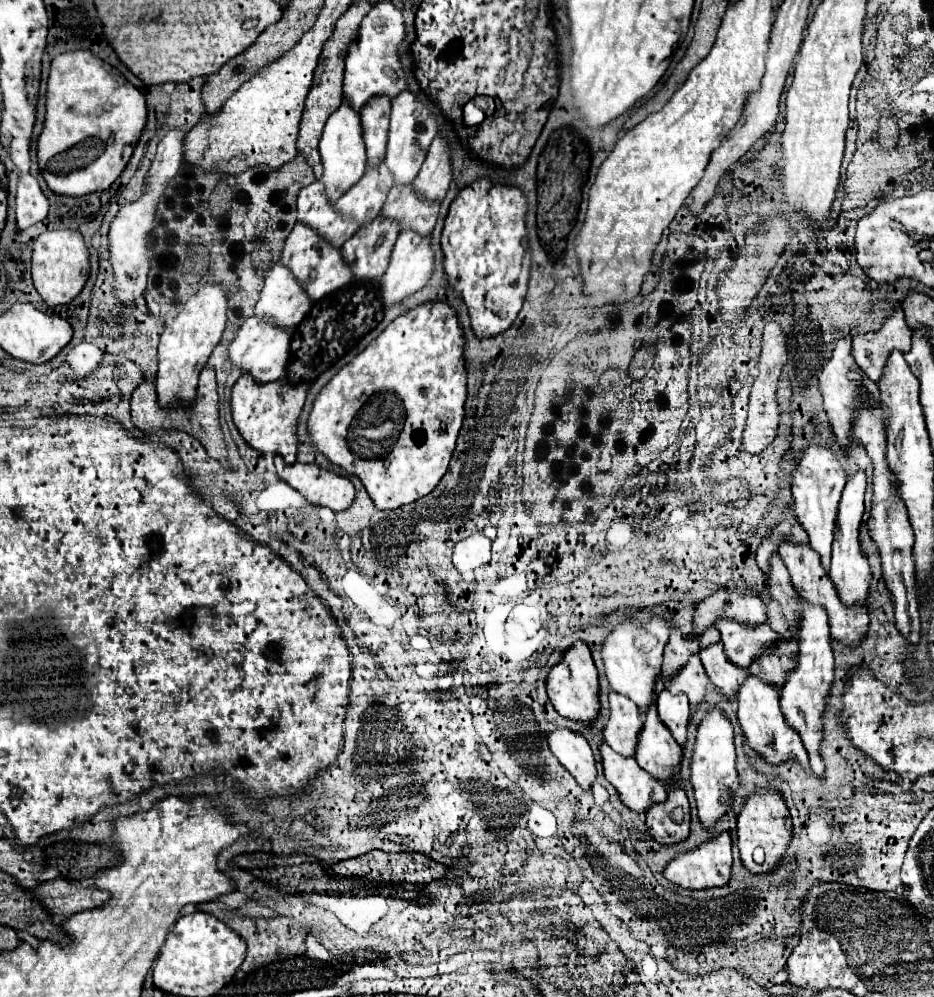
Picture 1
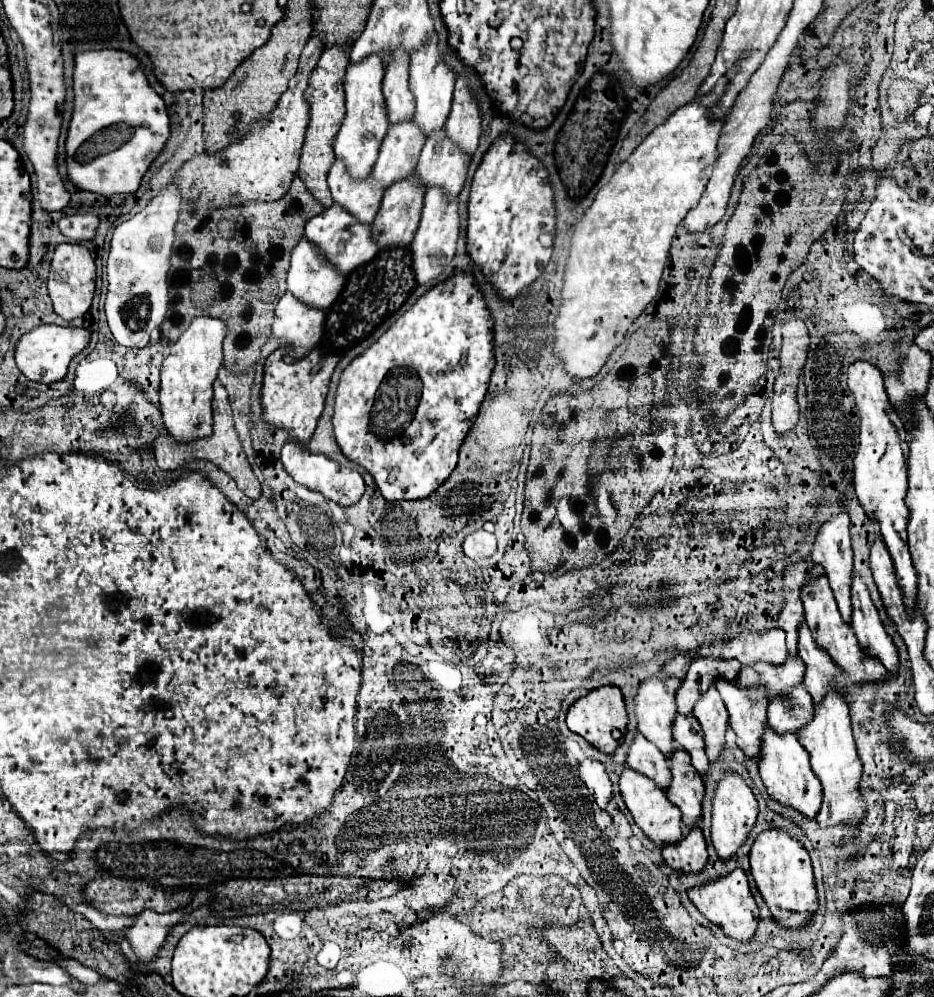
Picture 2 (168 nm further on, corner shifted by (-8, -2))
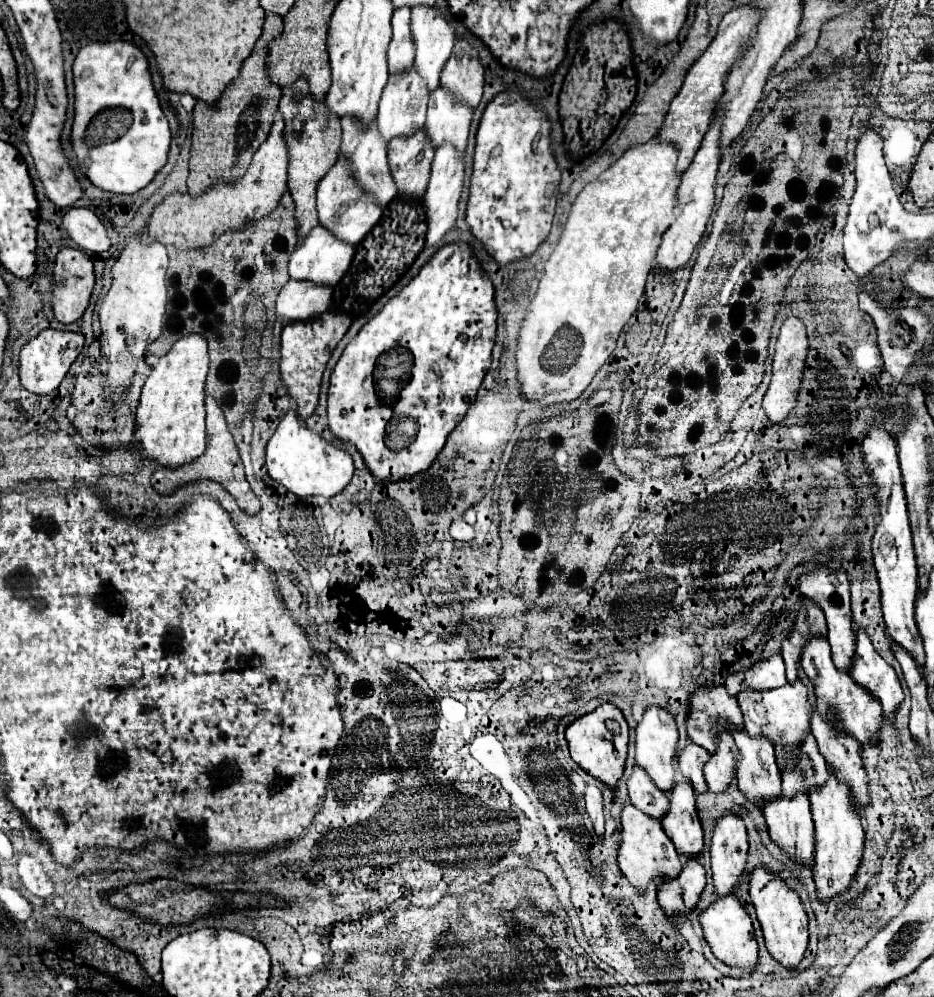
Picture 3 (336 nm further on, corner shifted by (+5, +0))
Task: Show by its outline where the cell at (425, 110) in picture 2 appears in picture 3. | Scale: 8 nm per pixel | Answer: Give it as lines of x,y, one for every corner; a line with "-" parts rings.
418,4
412,8
412,32
416,44
416,66
422,78
428,82
430,92
440,84
440,72
450,58
456,30
442,16
436,6

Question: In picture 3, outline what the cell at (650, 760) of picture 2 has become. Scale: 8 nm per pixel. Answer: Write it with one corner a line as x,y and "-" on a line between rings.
634,768
634,774
628,780
630,790
630,802
642,810
648,816
654,816
656,820
662,820
666,816
666,808
670,806
668,796
656,788
656,784
650,780
650,776
642,768

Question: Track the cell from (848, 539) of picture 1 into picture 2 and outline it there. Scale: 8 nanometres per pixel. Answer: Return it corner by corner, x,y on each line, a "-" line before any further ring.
853,574
851,582
851,606
851,626
855,630
859,644
863,646
863,650
867,650
867,654
879,658
887,672
895,674
899,664
897,648
879,618
879,612
869,596
867,586
857,574

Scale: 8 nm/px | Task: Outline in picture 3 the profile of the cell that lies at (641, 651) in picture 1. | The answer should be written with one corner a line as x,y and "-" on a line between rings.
656,706
648,708
644,712
642,722
636,726
636,764
648,772
648,776
662,792
670,792
670,788
674,788
676,754
678,754
678,728
674,716
664,708

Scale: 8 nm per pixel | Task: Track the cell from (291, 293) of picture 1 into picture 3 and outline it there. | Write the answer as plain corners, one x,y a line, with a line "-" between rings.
318,224
316,228
310,230
304,244
292,252
290,264
288,264
290,266
290,278
292,280
312,280
316,284
334,286
334,284
338,284
338,280
344,276
346,268
350,266
354,252
356,252
356,246
342,244
342,240
338,240
332,232
326,232
326,228
322,228

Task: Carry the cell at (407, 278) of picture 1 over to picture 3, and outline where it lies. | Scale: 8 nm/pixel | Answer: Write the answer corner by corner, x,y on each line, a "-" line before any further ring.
442,144
442,148
436,150
430,184
424,194
424,206
426,206
426,218
428,218
428,232
426,232
426,246
434,246
442,240
442,236
454,226
458,218
458,202
462,196
464,186
464,154
458,152
452,144

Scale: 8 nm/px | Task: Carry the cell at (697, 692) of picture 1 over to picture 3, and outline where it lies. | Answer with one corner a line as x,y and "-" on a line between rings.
720,730
718,746
718,752
704,768
710,792
724,792
734,782
734,760
738,760
738,748
734,748
734,738
728,732

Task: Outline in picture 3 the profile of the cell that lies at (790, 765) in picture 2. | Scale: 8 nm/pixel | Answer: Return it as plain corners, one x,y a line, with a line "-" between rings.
798,794
792,800
790,798
778,798
770,800
764,804
762,814
768,824
770,838
774,844
780,846
784,854
788,854
792,860
796,860
802,866
808,866
810,870
814,868
814,824
812,824
812,814
810,814
810,802
806,794

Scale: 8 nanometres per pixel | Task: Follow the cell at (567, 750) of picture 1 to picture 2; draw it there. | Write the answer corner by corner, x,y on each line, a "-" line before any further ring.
591,758
581,760
579,762
579,778
589,788
589,792
595,798
595,802
601,808
605,808
609,798
611,798
611,794
613,794
613,788
611,788
611,780
609,780
603,764
599,760
591,760

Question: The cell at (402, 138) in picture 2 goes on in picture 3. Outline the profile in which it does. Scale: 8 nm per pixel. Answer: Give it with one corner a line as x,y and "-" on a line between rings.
414,64
402,72
402,76
388,76
386,88
382,92
380,110
378,110
378,130
390,142
396,136
410,136
424,126
426,120
426,104
428,104
428,88
426,82
418,76

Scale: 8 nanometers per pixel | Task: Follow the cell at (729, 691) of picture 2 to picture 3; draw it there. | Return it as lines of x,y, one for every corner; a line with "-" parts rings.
732,732
740,748
738,788
746,802
762,806
766,800
782,796
782,776
776,766
774,746
766,738
750,738
746,732

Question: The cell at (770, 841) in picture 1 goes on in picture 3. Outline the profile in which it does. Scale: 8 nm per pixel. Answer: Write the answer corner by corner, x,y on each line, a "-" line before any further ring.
762,866
762,868
756,868
752,874
750,896
752,896
752,904
756,908
758,920
762,924
762,932
764,932
768,952
784,968
794,970
800,964
800,960
804,958
804,952
808,948
808,918
806,918
806,912
800,904
798,894
792,888
788,888
786,882
780,882
776,878
776,874
768,872

